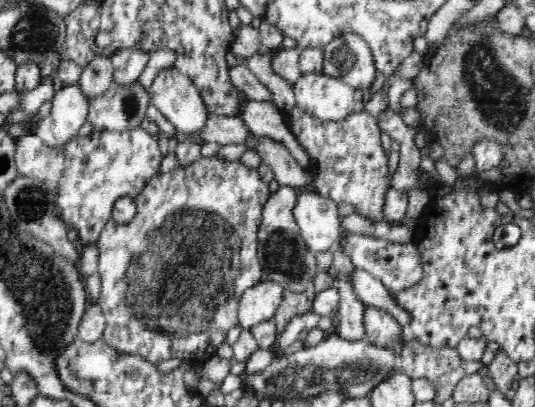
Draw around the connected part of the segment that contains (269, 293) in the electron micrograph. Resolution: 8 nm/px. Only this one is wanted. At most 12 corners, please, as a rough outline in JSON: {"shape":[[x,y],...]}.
{"shape":[[267,278],[246,289],[238,307],[244,329],[273,320],[283,286]]}

